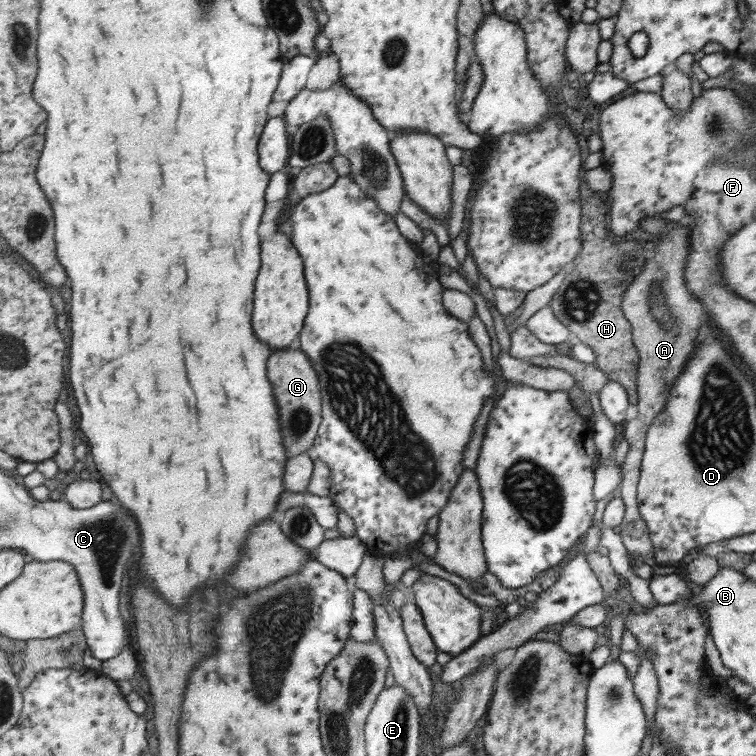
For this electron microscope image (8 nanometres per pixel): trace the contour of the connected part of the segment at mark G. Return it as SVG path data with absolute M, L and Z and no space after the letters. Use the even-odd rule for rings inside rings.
M277 349L269 359L269 378L280 403L281 426L288 457L305 453L314 446L321 426L321 382L311 358L301 350Z

